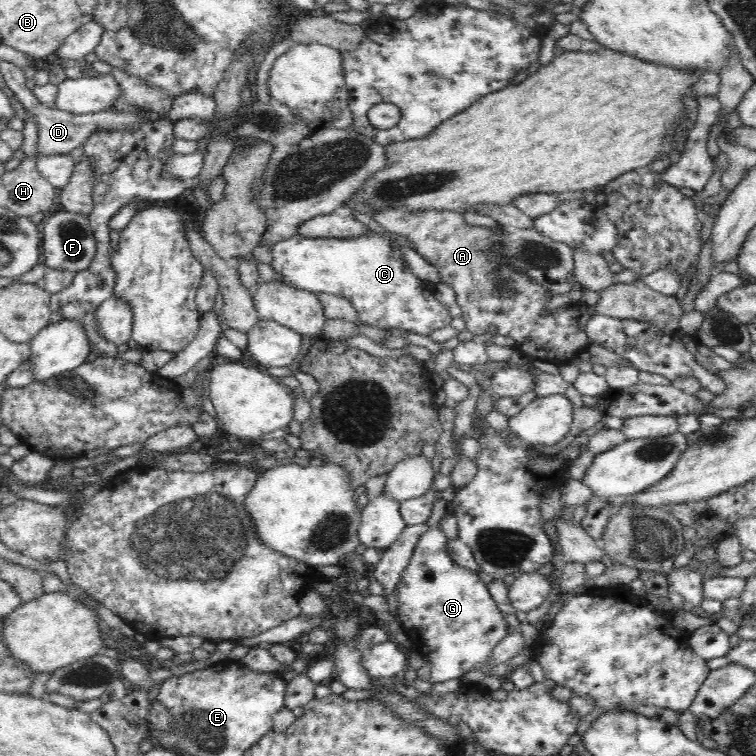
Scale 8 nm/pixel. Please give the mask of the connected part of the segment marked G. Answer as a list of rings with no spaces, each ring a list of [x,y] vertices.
[[[438,525],[433,529],[430,527],[426,534],[422,534],[397,586],[397,616],[412,648],[432,665],[430,678],[432,684],[460,679],[468,672],[475,670],[486,671],[490,652],[507,635],[509,626],[503,617],[503,612],[491,597],[487,584],[478,577],[476,572],[458,566],[452,560],[448,554],[447,540]]]

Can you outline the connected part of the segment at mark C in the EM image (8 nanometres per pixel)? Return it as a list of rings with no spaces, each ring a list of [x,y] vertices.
[[[372,231],[364,237],[348,239],[306,238],[297,233],[290,239],[272,245],[272,256],[271,266],[276,274],[280,274],[280,283],[312,293],[324,292],[344,297],[356,309],[359,320],[368,325],[386,330],[400,328],[429,336],[438,328],[450,326],[450,321],[453,320],[448,306],[438,302],[432,290],[428,290],[427,281],[414,275],[403,261],[402,254],[398,246],[392,242],[392,238],[382,237]]]

